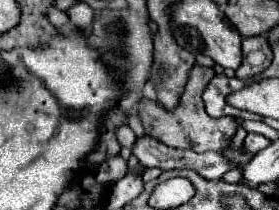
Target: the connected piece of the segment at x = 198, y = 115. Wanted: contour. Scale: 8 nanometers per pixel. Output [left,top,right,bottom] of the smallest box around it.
[139,65,238,153]

